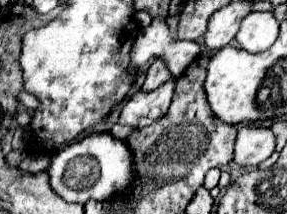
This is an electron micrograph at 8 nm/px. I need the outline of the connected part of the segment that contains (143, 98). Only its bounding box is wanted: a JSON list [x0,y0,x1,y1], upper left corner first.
[119,79,177,129]

